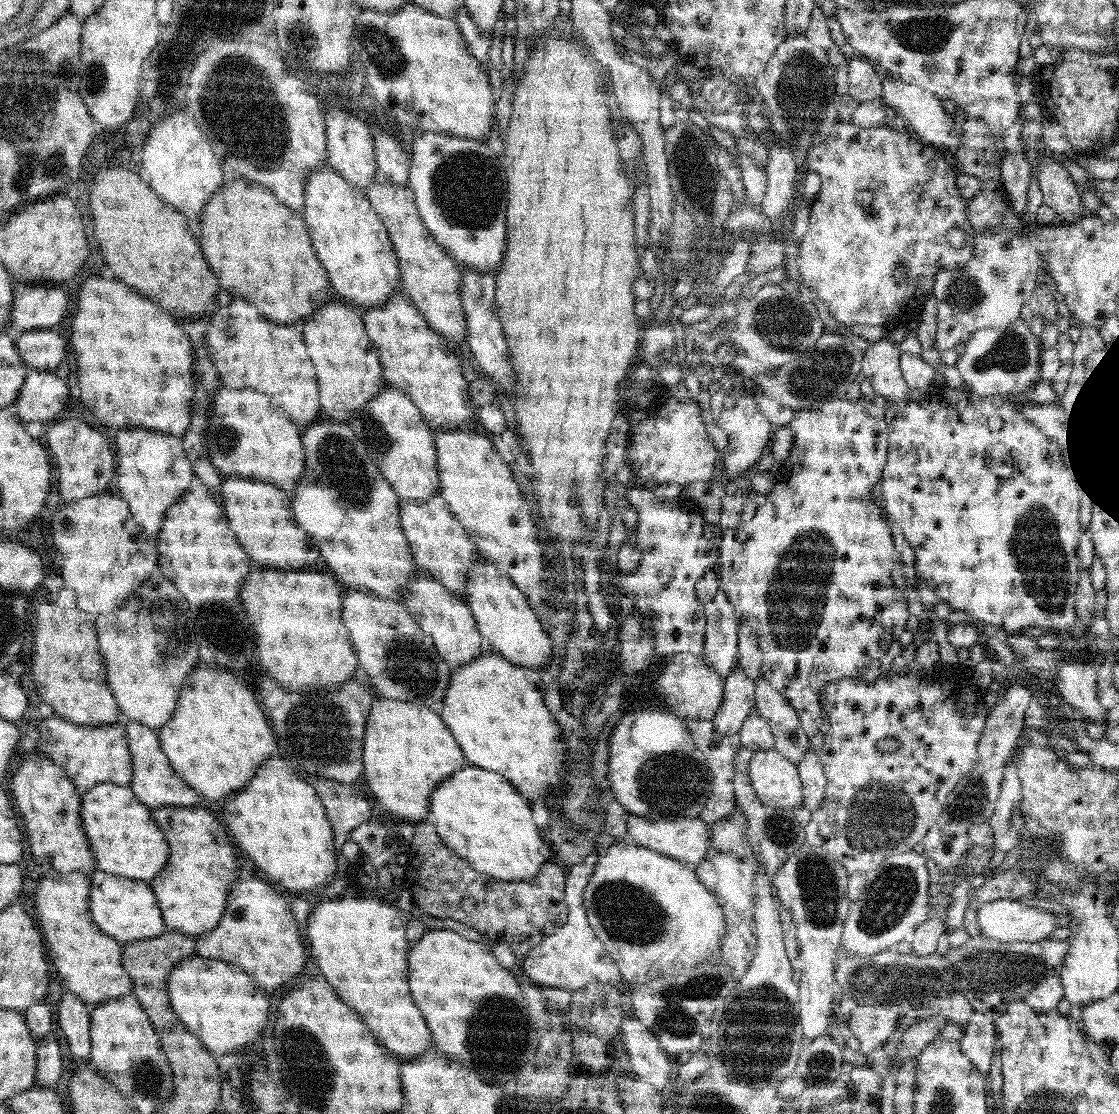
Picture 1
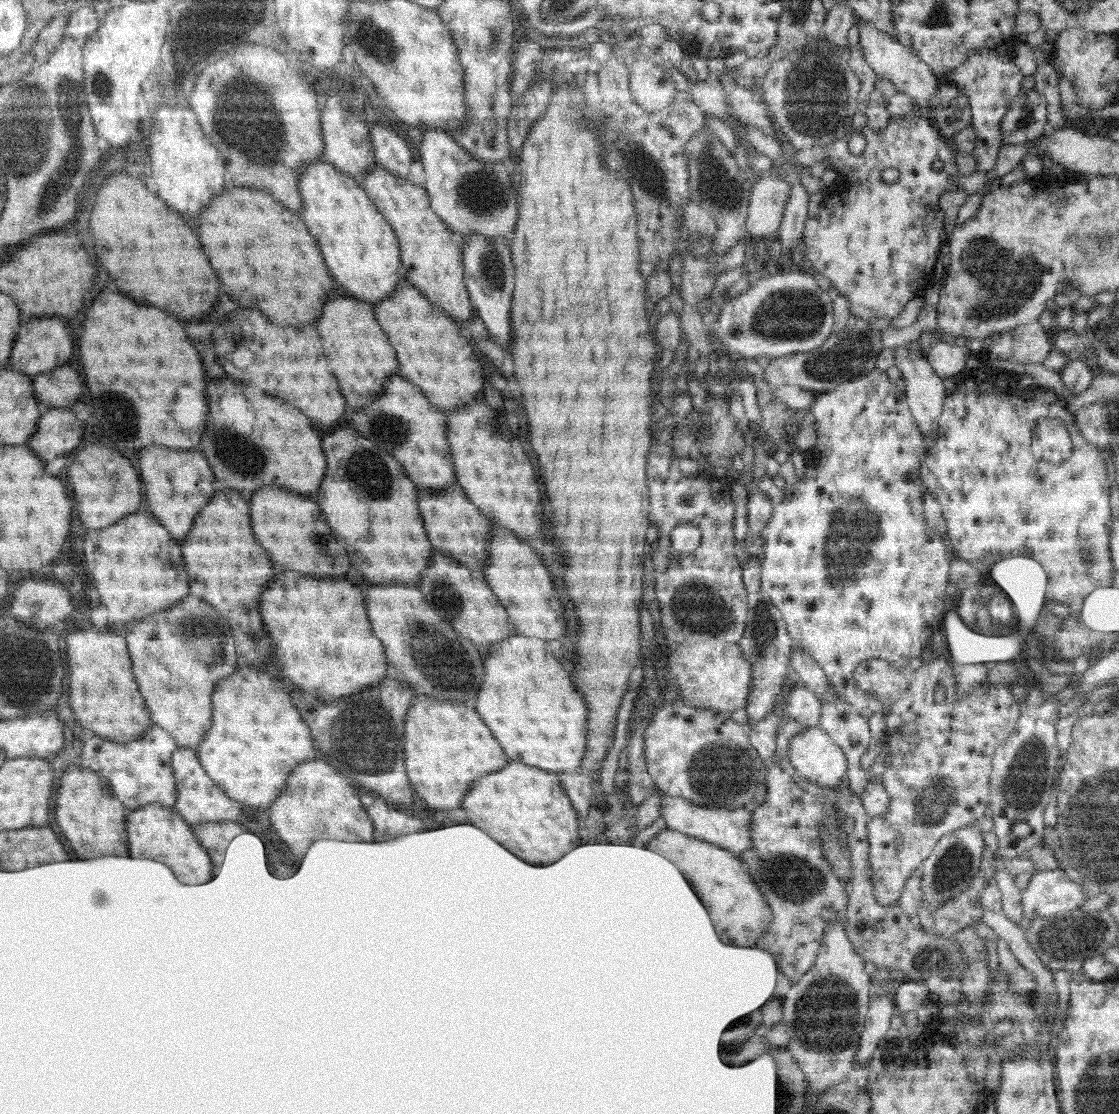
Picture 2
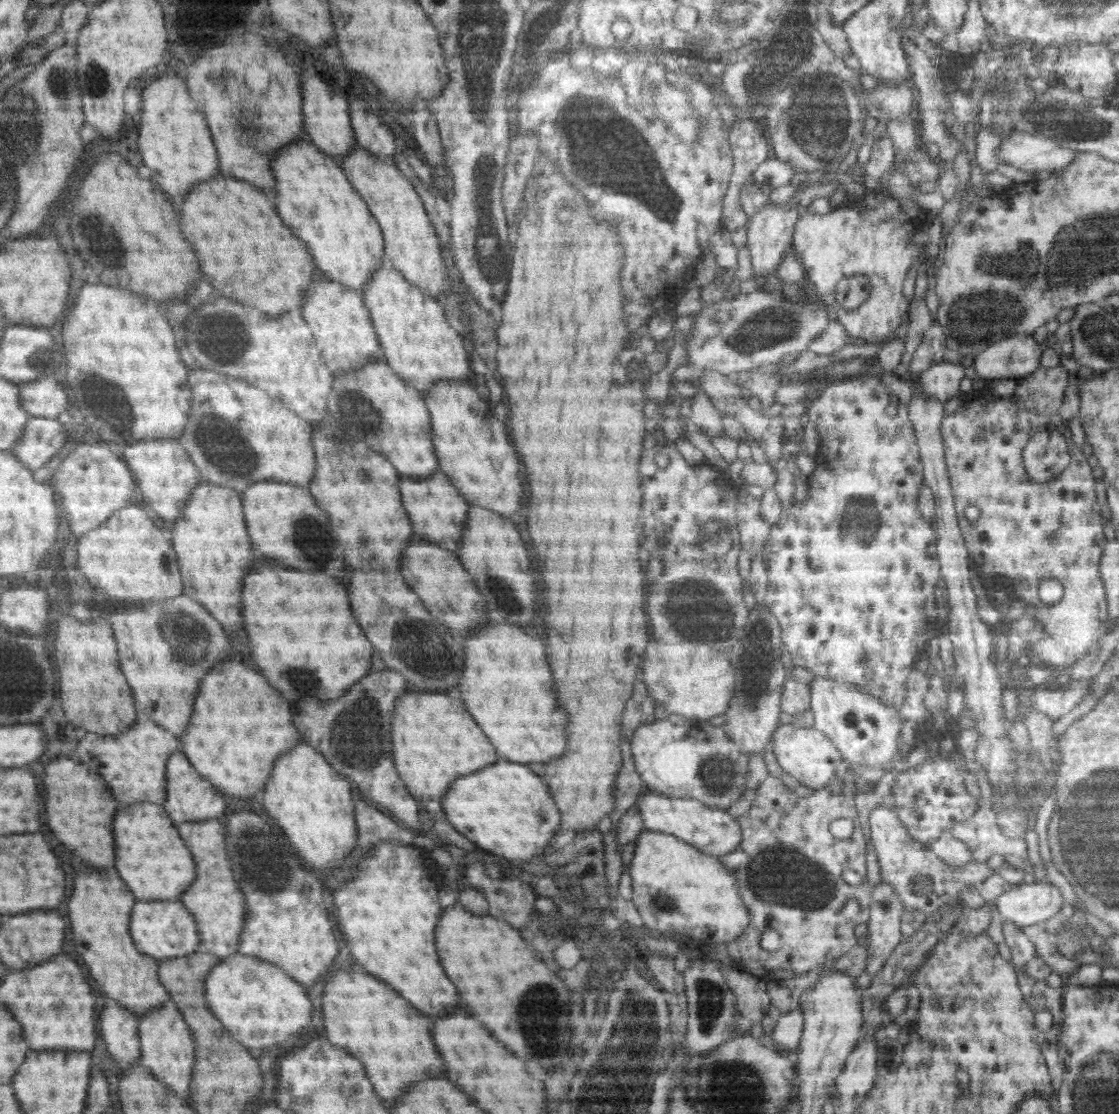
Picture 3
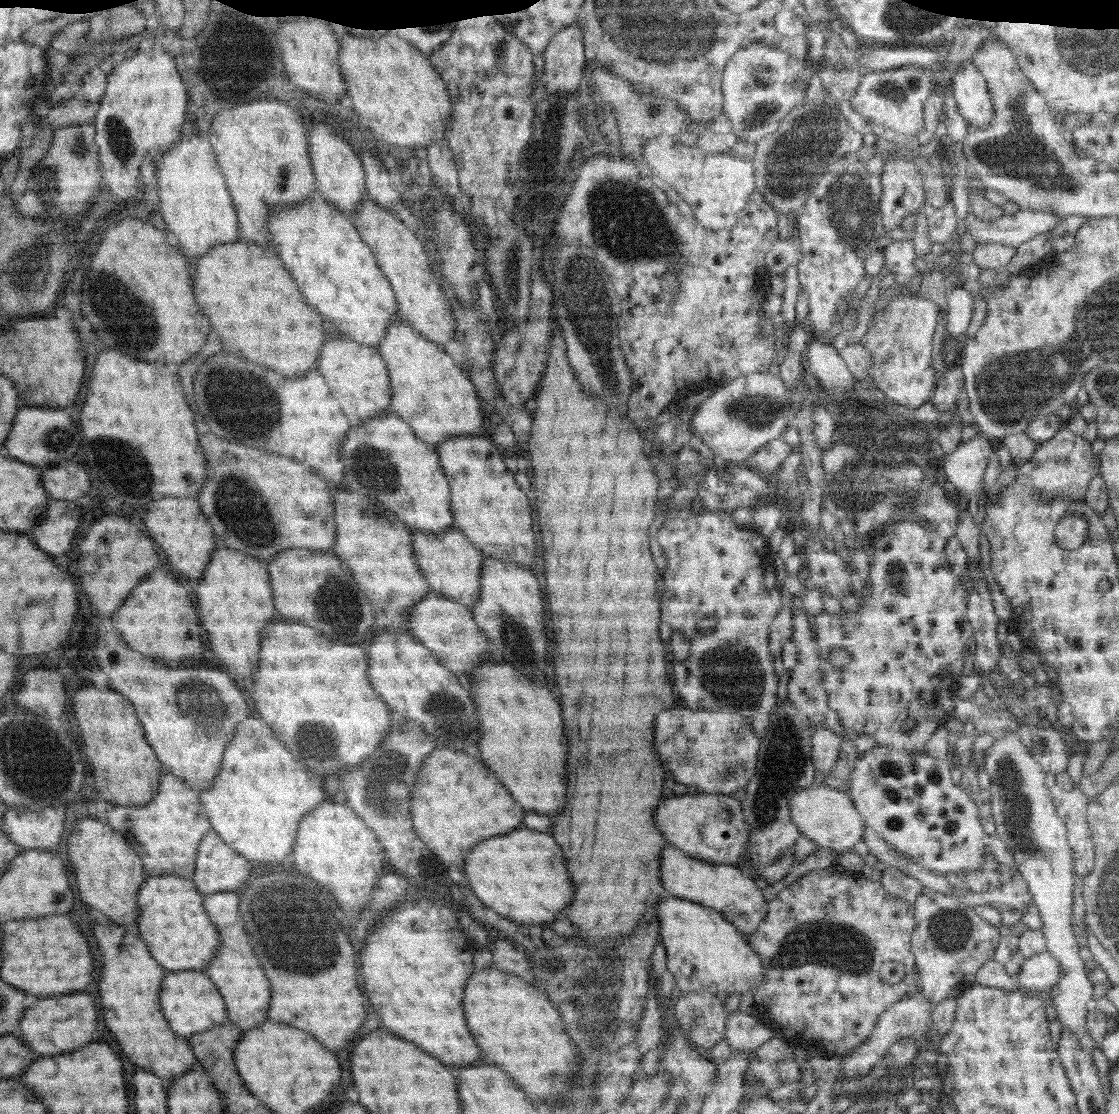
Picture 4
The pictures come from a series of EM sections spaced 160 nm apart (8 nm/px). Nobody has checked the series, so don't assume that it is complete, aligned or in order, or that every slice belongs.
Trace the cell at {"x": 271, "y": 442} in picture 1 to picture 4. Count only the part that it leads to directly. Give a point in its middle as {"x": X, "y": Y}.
{"x": 258, "y": 504}

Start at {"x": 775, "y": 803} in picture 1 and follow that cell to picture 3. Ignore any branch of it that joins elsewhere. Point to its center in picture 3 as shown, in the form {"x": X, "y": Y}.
{"x": 809, "y": 756}

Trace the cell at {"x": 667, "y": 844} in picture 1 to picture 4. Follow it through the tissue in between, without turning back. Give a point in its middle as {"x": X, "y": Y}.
{"x": 721, "y": 886}

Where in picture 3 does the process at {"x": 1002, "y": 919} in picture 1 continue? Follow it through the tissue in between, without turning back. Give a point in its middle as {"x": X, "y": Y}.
{"x": 1032, "y": 902}

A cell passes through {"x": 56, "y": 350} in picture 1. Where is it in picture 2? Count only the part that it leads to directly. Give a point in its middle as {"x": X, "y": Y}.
{"x": 61, "y": 387}

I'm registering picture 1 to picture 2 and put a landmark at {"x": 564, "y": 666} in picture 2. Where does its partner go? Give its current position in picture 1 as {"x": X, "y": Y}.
{"x": 517, "y": 669}

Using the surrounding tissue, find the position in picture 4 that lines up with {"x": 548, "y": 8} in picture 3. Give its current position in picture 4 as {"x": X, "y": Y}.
{"x": 575, "y": 76}

